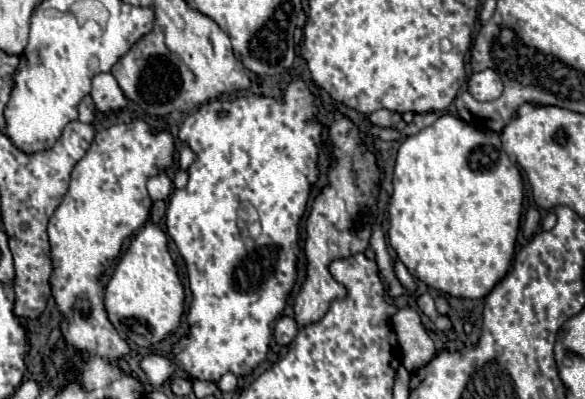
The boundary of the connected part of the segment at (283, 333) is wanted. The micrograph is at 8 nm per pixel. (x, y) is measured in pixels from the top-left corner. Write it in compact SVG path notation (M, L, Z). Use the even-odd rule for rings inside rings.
M282 315L278 319L278 323L274 325L274 339L280 347L286 347L294 339L296 333L298 333L298 323L294 321L294 317Z

